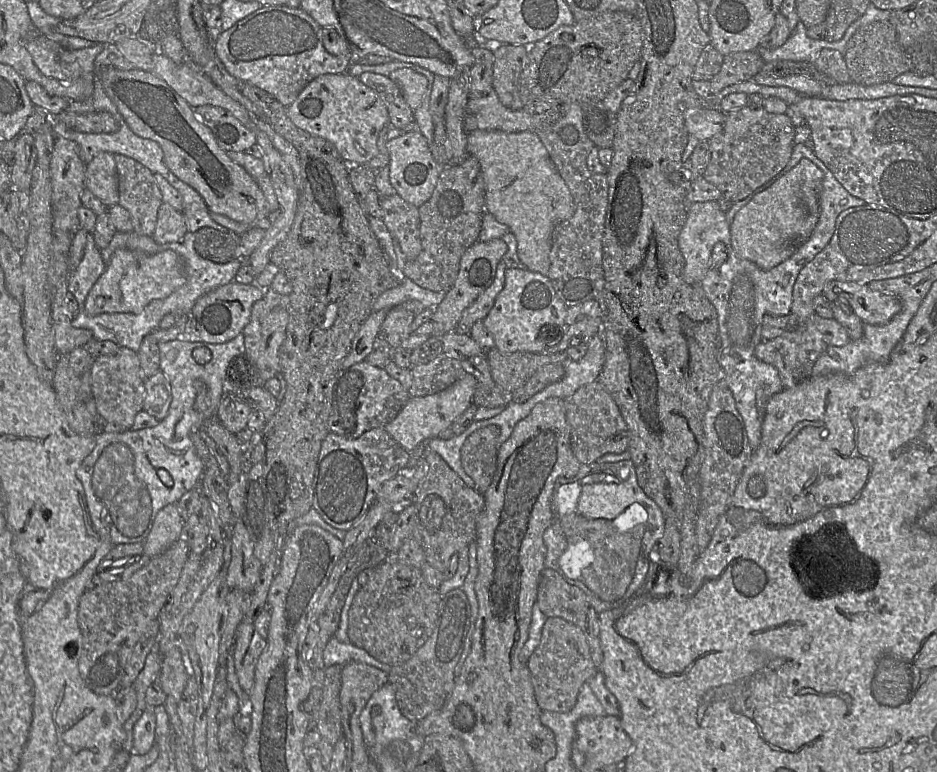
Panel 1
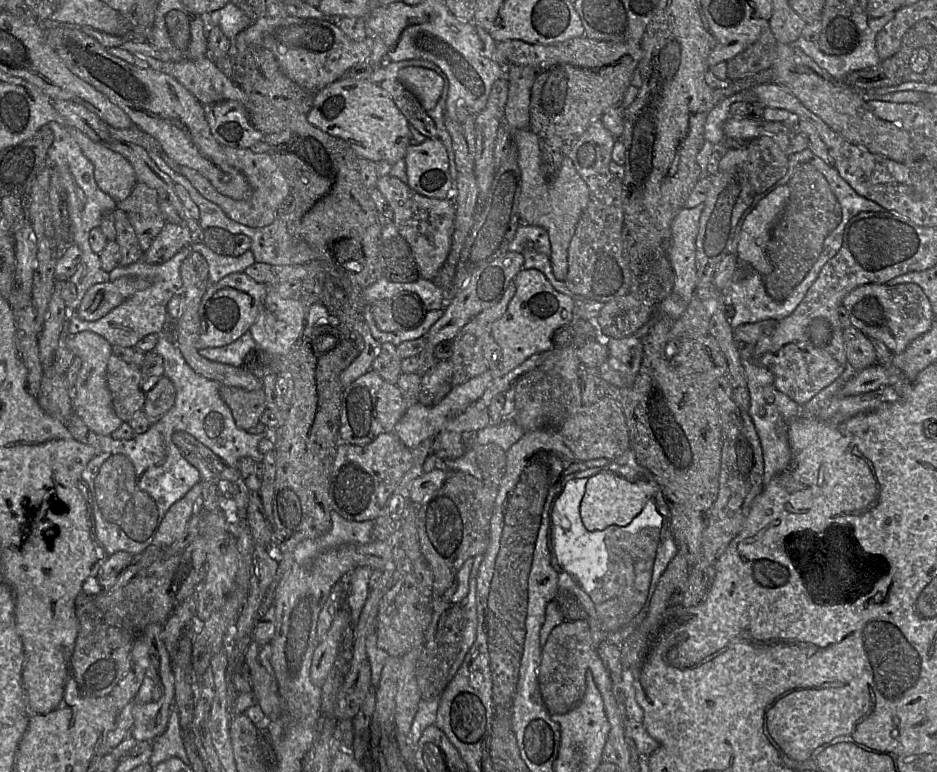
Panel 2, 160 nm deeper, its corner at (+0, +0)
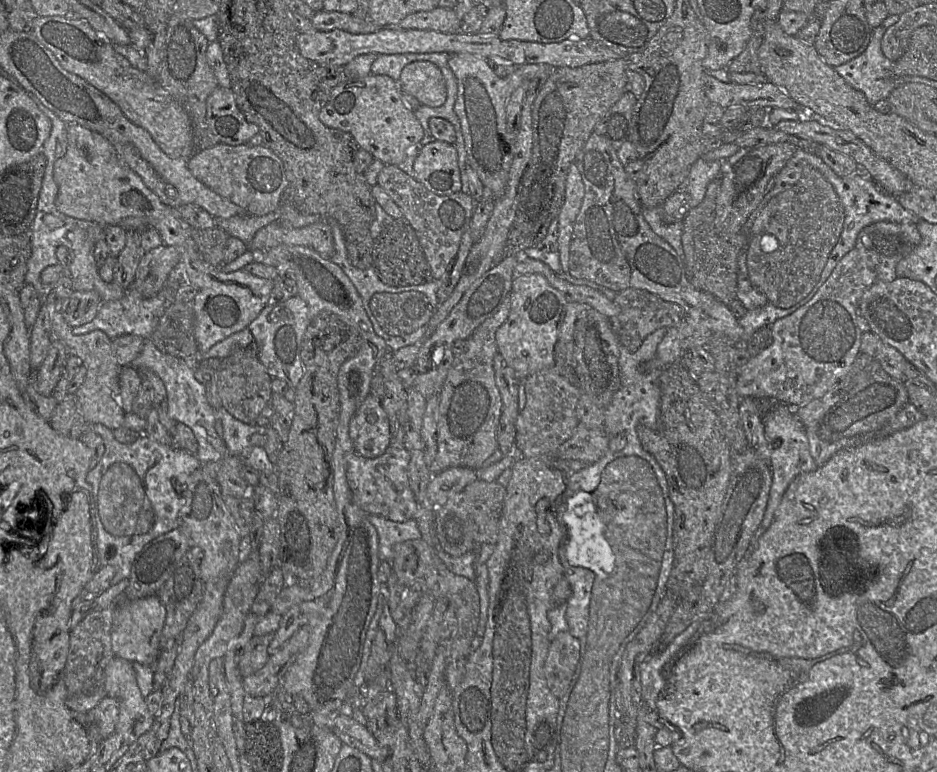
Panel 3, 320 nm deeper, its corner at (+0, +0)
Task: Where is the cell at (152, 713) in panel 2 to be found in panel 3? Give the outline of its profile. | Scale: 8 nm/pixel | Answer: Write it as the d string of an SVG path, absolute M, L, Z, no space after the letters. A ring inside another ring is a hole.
M113 657L104 670L104 685L106 696L116 699L119 703L116 733L122 737L123 743L130 745L145 734L154 722L154 717L150 714L137 685L132 663L120 657Z

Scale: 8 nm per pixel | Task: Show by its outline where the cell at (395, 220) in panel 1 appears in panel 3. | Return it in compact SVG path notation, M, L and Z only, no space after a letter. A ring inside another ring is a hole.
M392 164L384 165L377 176L377 184L398 206L402 218L414 231L434 280L441 279L457 255L464 232L470 229L476 201L470 194L461 191L445 196L430 192Z

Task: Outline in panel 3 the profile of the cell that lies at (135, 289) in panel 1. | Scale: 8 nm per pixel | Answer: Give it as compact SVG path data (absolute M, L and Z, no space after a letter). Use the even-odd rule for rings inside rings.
M75 291L59 302L64 321L71 327L90 322L97 314L102 300L95 291Z

